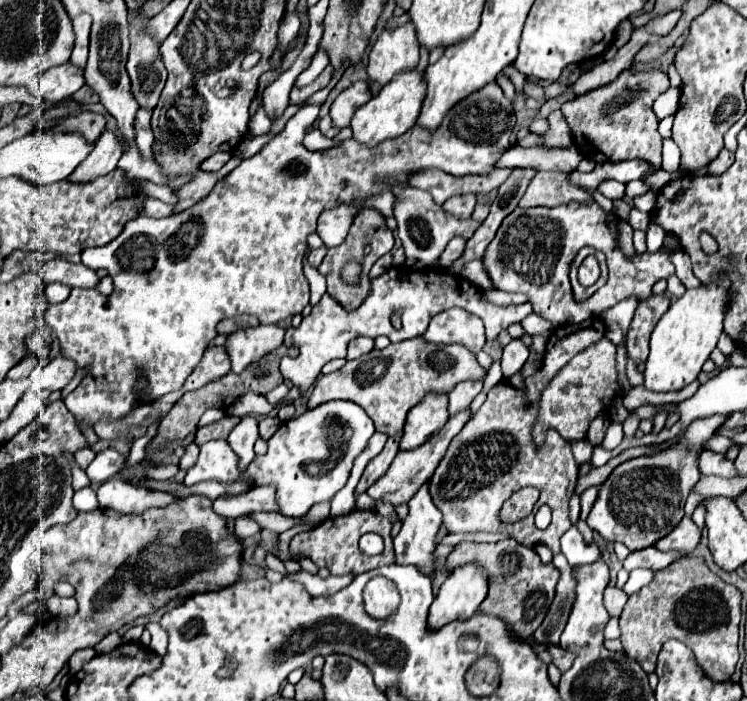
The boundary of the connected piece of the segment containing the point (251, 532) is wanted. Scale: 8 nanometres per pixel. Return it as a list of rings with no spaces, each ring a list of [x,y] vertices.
[[[246,514],[239,516],[235,520],[234,532],[240,539],[246,539],[248,537],[254,536],[260,531],[260,526]]]

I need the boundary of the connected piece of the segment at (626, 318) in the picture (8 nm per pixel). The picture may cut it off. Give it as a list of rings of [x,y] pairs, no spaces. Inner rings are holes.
[[[630,296],[630,298],[618,302],[616,306],[612,306],[612,308],[606,312],[606,322],[608,322],[608,324],[610,324],[610,322],[618,322],[618,324],[624,328],[624,332],[626,332],[630,320],[632,320],[632,314],[634,314],[634,310],[636,310],[636,306],[638,306],[638,298],[636,298],[636,296]]]

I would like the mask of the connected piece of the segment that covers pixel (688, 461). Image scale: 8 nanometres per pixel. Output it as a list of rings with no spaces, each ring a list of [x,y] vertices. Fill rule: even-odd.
[[[710,416],[710,418],[700,418],[700,420],[694,420],[690,426],[688,426],[688,432],[684,434],[684,438],[658,452],[656,456],[644,456],[644,458],[634,458],[634,460],[628,460],[624,464],[620,464],[616,470],[614,470],[614,490],[598,490],[598,498],[588,514],[588,520],[586,524],[598,532],[604,540],[608,542],[622,542],[626,544],[626,548],[630,552],[634,550],[642,550],[642,548],[648,548],[648,546],[654,546],[660,538],[668,536],[678,524],[680,520],[684,518],[684,502],[690,494],[690,490],[694,488],[694,484],[698,482],[700,478],[700,470],[698,470],[698,456],[702,452],[702,442],[706,438],[710,438],[724,422],[726,422],[728,416]]]

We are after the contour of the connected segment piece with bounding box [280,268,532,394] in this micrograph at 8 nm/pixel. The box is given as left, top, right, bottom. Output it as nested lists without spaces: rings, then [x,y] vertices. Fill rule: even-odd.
[[[388,268],[382,276],[372,280],[372,292],[366,298],[366,302],[362,302],[360,308],[348,312],[338,302],[334,302],[334,298],[324,294],[322,300],[312,308],[312,312],[302,320],[302,324],[298,328],[288,328],[286,336],[284,336],[284,346],[296,346],[300,354],[296,358],[284,356],[282,364],[280,364],[280,372],[302,394],[306,394],[308,388],[318,378],[322,366],[330,360],[346,358],[348,342],[358,336],[368,336],[368,338],[386,336],[386,338],[390,338],[390,342],[410,340],[410,338],[422,336],[426,332],[432,316],[436,316],[438,312],[442,312],[446,308],[458,306],[458,308],[464,308],[470,314],[476,314],[478,318],[482,318],[482,322],[486,326],[486,338],[494,340],[510,324],[522,322],[532,312],[530,302],[520,304],[520,306],[502,308],[502,306],[490,304],[484,298],[486,298],[484,292],[478,292],[478,288],[474,288],[466,280],[454,280],[454,276],[450,272],[440,272],[440,270],[416,272],[410,268],[402,268],[402,270]],[[394,310],[402,310],[402,328],[400,330],[394,330],[390,324],[390,314]]]

